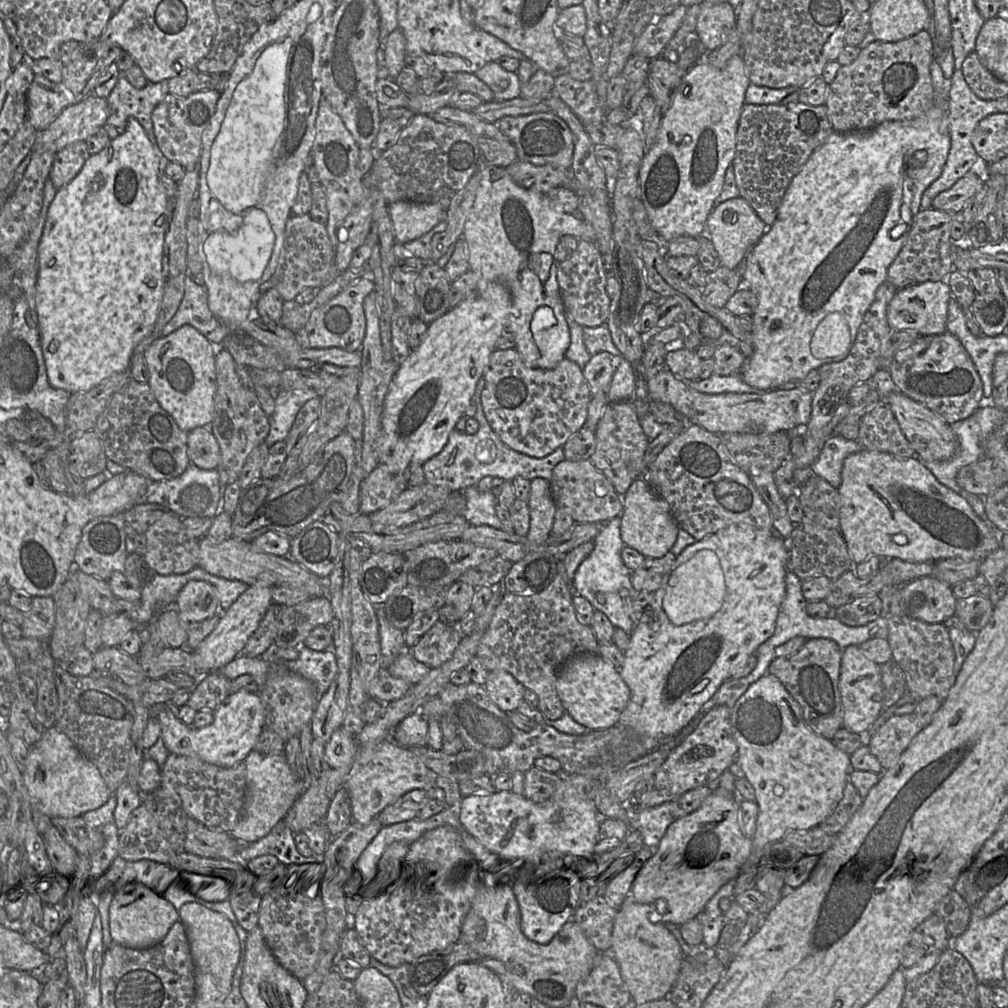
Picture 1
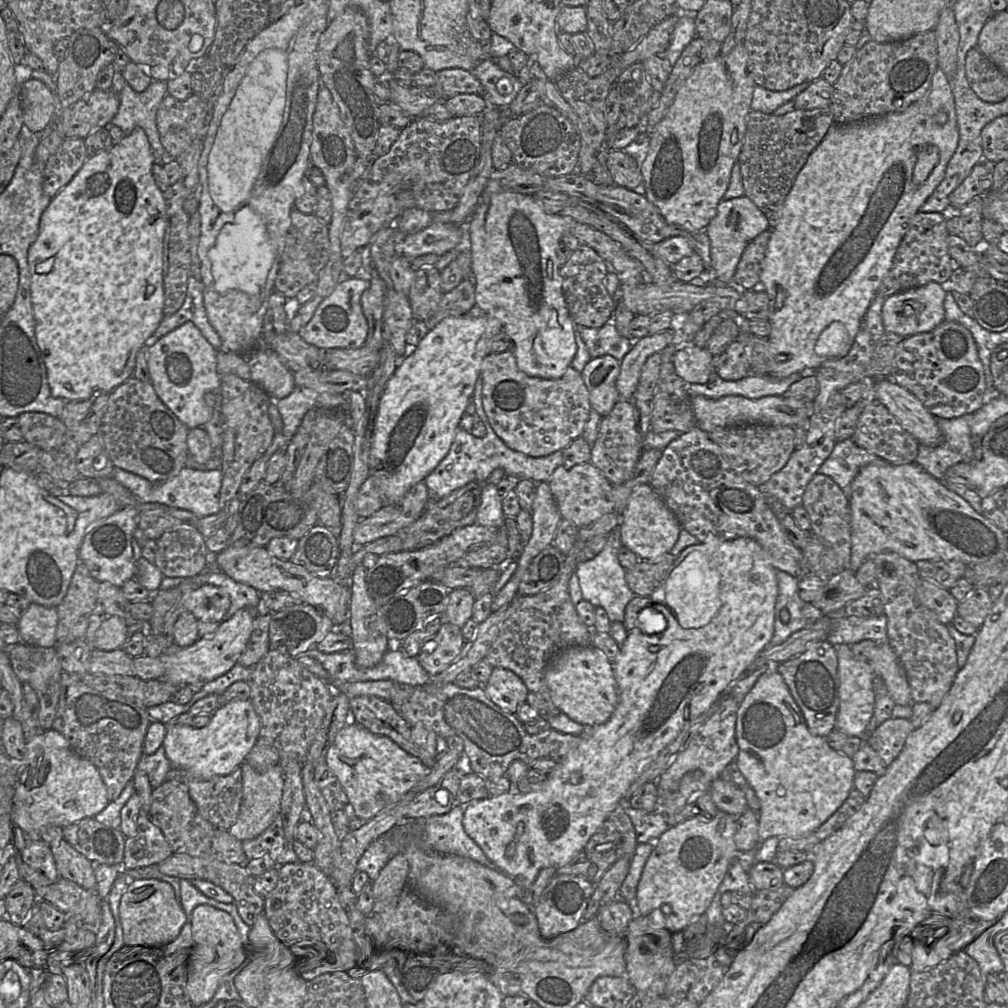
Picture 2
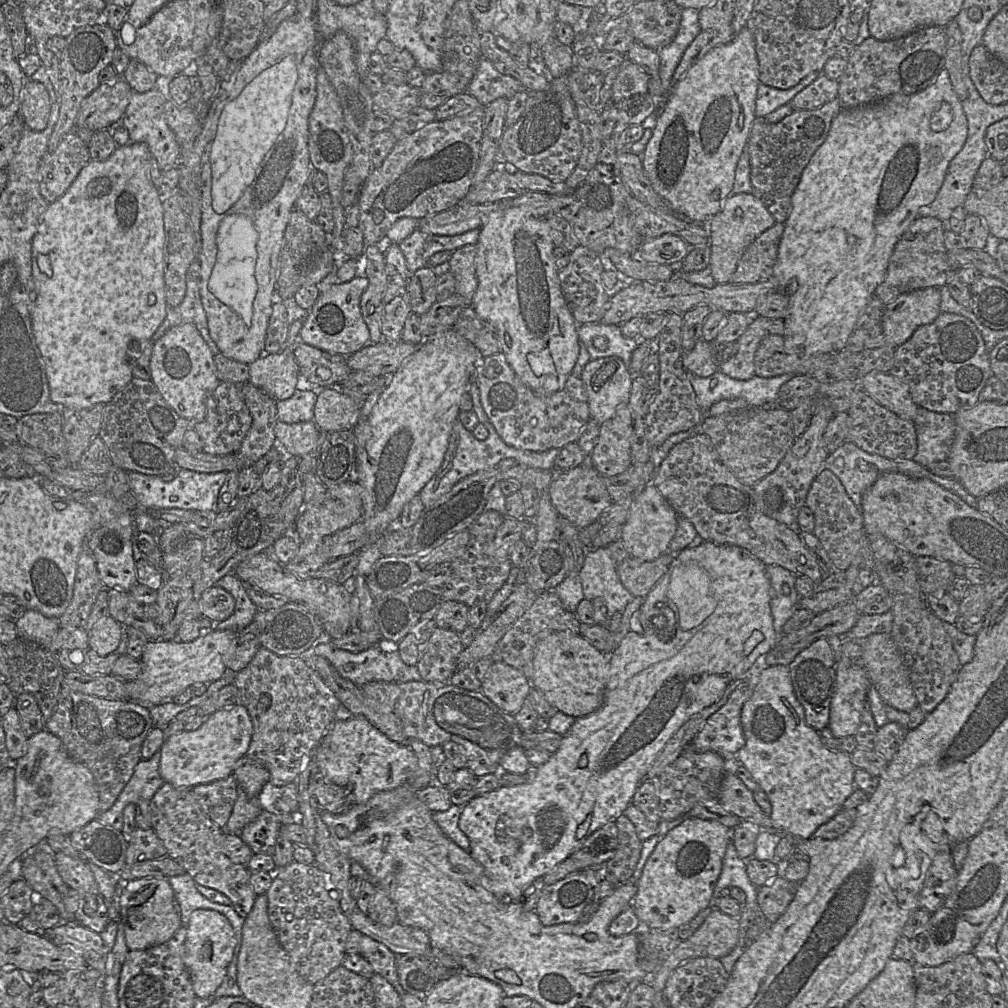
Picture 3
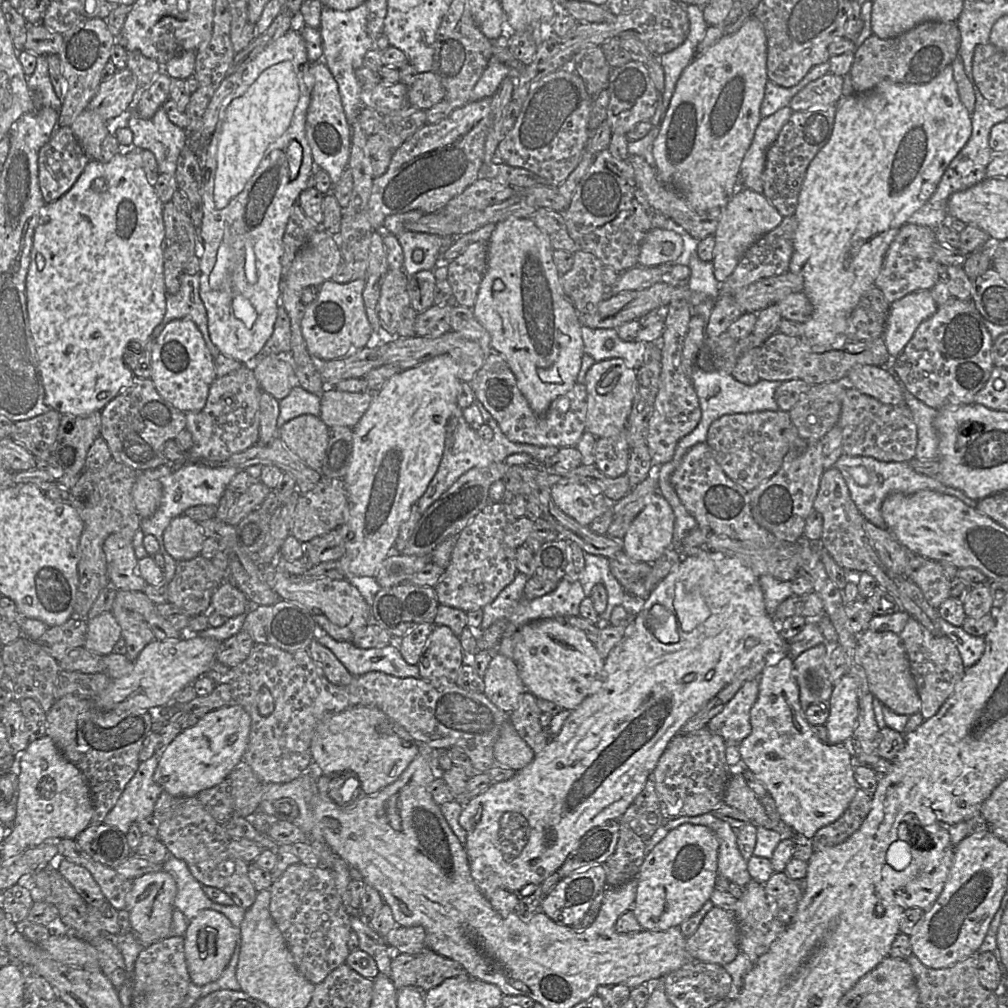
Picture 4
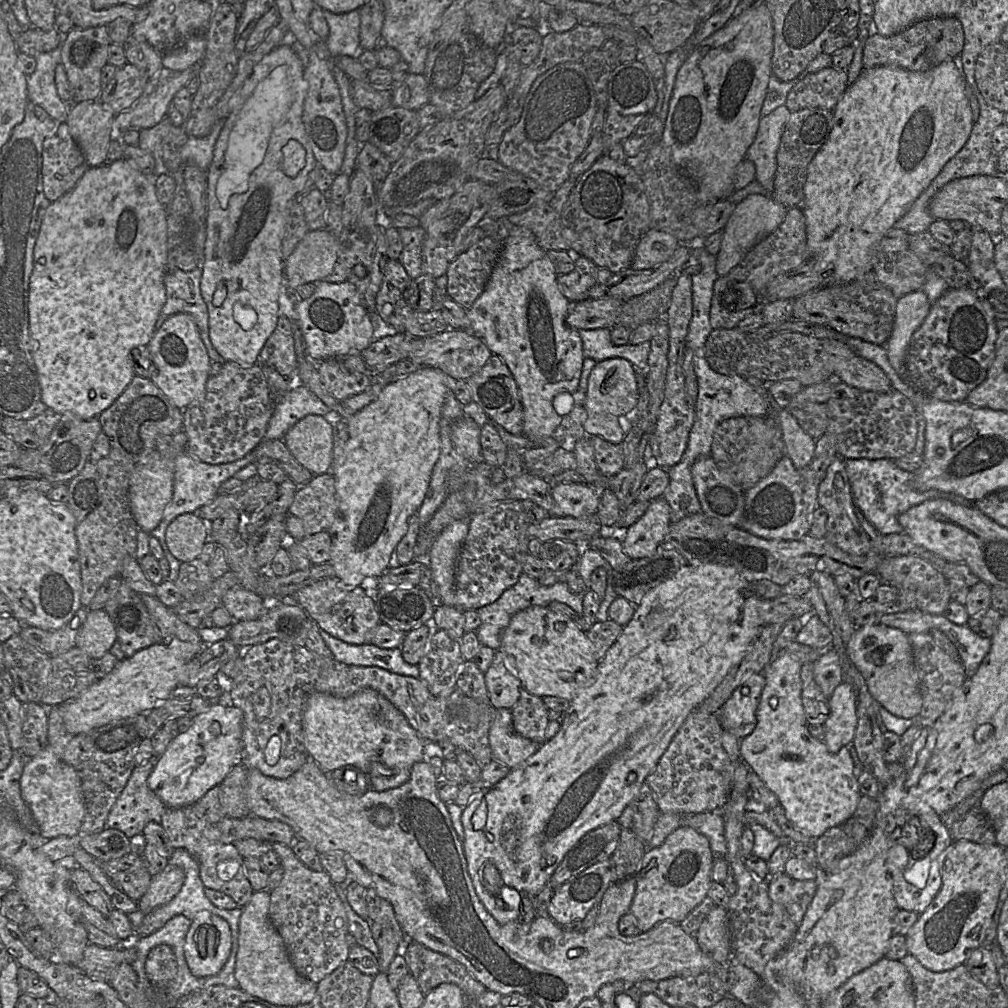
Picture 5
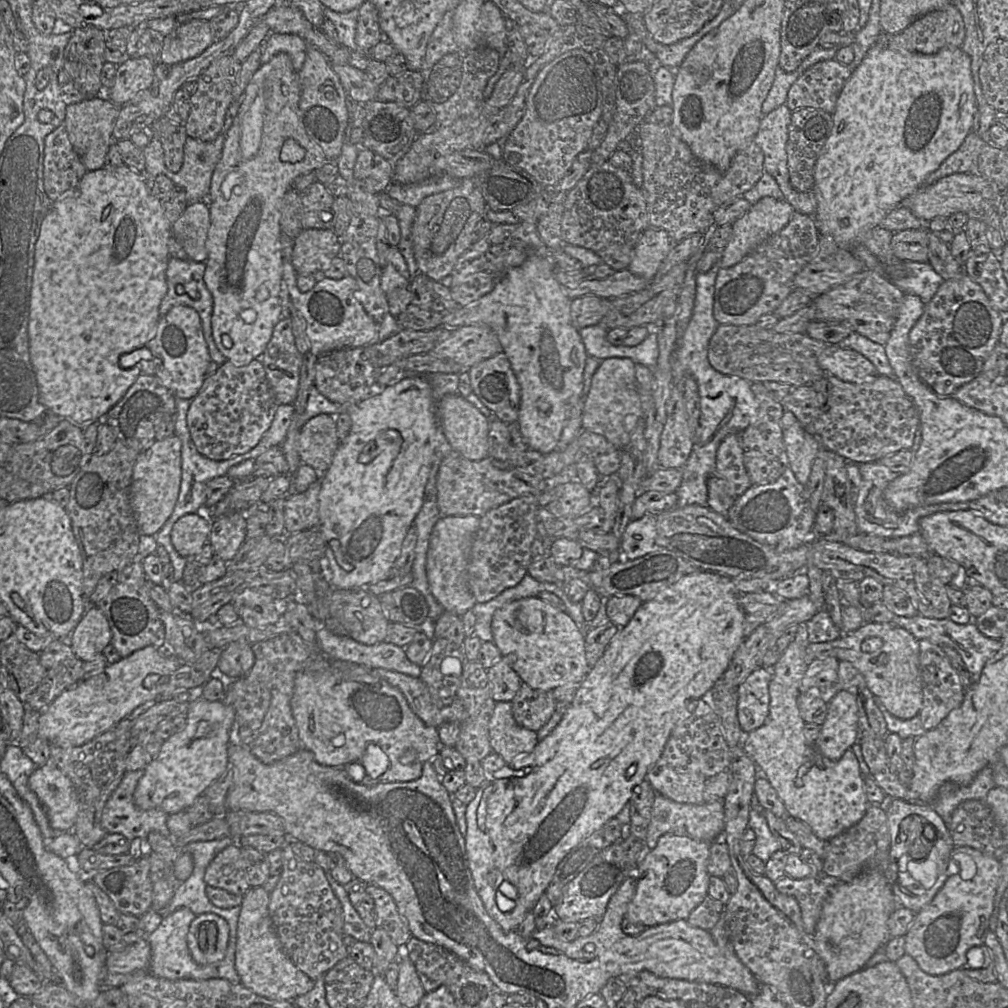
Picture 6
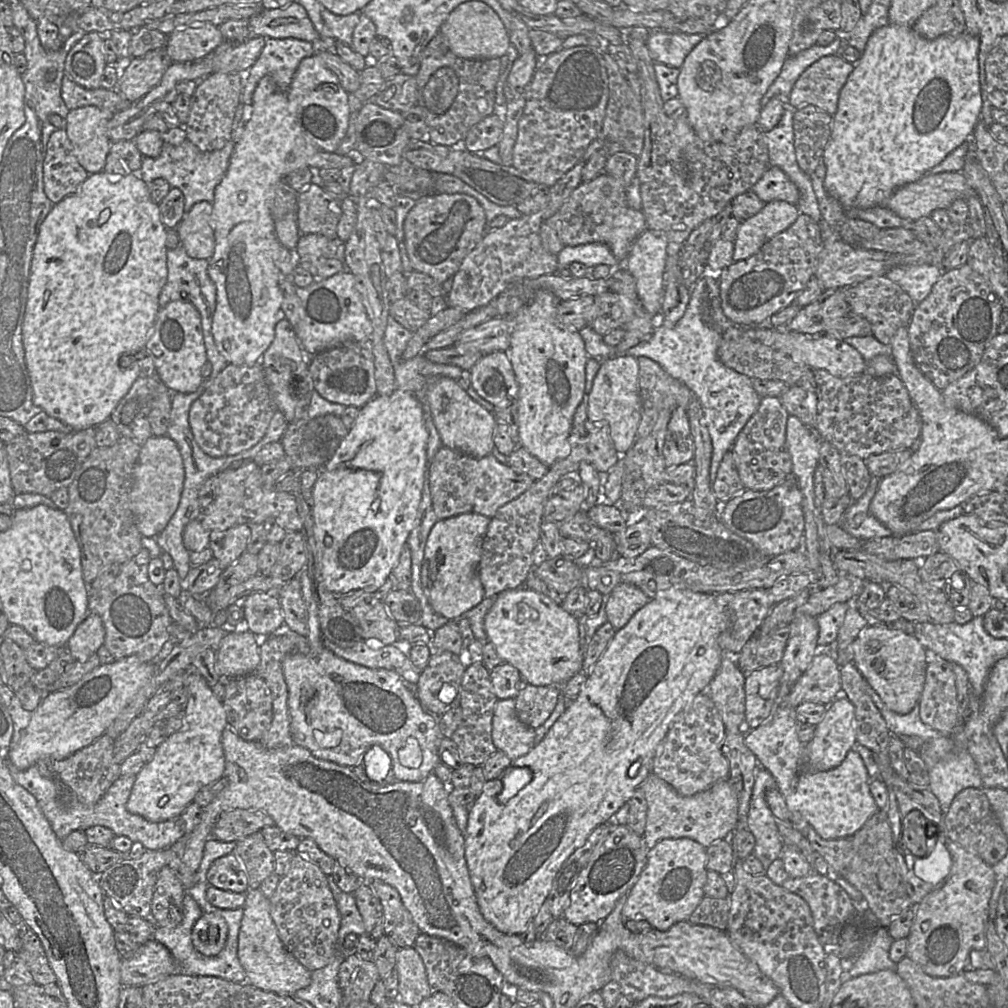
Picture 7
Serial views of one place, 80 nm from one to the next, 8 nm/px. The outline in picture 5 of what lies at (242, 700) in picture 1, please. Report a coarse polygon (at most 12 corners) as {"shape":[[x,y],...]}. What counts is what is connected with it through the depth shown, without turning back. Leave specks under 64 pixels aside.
{"shape":[[213,702],[154,760],[148,787],[195,804],[241,763],[242,710]]}

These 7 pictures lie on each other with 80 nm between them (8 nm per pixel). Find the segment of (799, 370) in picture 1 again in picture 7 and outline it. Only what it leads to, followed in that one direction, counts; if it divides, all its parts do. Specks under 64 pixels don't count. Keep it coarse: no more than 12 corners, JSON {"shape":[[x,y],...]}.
{"shape":[[888,23],[822,157],[844,210],[884,206],[970,139],[979,38]]}

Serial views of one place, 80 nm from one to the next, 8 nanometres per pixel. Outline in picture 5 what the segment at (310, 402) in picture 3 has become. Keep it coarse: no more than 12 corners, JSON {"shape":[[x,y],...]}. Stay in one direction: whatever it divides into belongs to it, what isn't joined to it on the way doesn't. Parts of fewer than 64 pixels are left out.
{"shape":[[295,388],[276,396],[263,440],[283,439],[295,423],[331,409],[313,392]]}

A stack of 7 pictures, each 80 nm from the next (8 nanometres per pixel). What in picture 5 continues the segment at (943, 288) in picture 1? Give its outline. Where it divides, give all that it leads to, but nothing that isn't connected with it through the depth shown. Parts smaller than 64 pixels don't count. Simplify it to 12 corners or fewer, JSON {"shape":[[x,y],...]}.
{"shape":[[922,290],[896,301],[884,345],[889,363],[904,379],[913,333],[929,314]]}

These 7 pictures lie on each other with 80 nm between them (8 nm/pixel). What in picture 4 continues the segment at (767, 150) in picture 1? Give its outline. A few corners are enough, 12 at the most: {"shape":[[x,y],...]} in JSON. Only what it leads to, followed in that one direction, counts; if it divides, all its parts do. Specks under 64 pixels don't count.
{"shape":[[837,103],[793,111],[766,154],[763,194],[795,214]]}

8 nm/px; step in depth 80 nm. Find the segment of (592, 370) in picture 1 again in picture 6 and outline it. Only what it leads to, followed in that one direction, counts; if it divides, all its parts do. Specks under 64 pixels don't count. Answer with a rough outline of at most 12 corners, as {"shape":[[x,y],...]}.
{"shape":[[604,359],[582,429],[621,450],[627,415],[643,417],[635,363]]}

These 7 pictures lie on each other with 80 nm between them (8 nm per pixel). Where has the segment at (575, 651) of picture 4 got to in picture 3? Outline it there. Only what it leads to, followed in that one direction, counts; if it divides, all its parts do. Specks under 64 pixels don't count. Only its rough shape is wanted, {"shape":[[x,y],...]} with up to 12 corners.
{"shape":[[579,633],[535,648],[532,688],[579,718],[601,706],[609,656]]}

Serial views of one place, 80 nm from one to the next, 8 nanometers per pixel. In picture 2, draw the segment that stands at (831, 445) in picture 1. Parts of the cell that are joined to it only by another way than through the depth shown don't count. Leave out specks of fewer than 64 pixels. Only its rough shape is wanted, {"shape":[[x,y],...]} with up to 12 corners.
{"shape":[[849,438],[836,442],[818,473],[849,500],[859,471],[883,460]]}

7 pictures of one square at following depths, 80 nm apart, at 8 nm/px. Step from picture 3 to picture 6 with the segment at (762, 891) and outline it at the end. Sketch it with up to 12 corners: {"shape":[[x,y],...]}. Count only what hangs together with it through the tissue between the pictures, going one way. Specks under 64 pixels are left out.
{"shape":[[827,875],[793,879],[776,889],[794,897],[812,936],[829,894]]}

